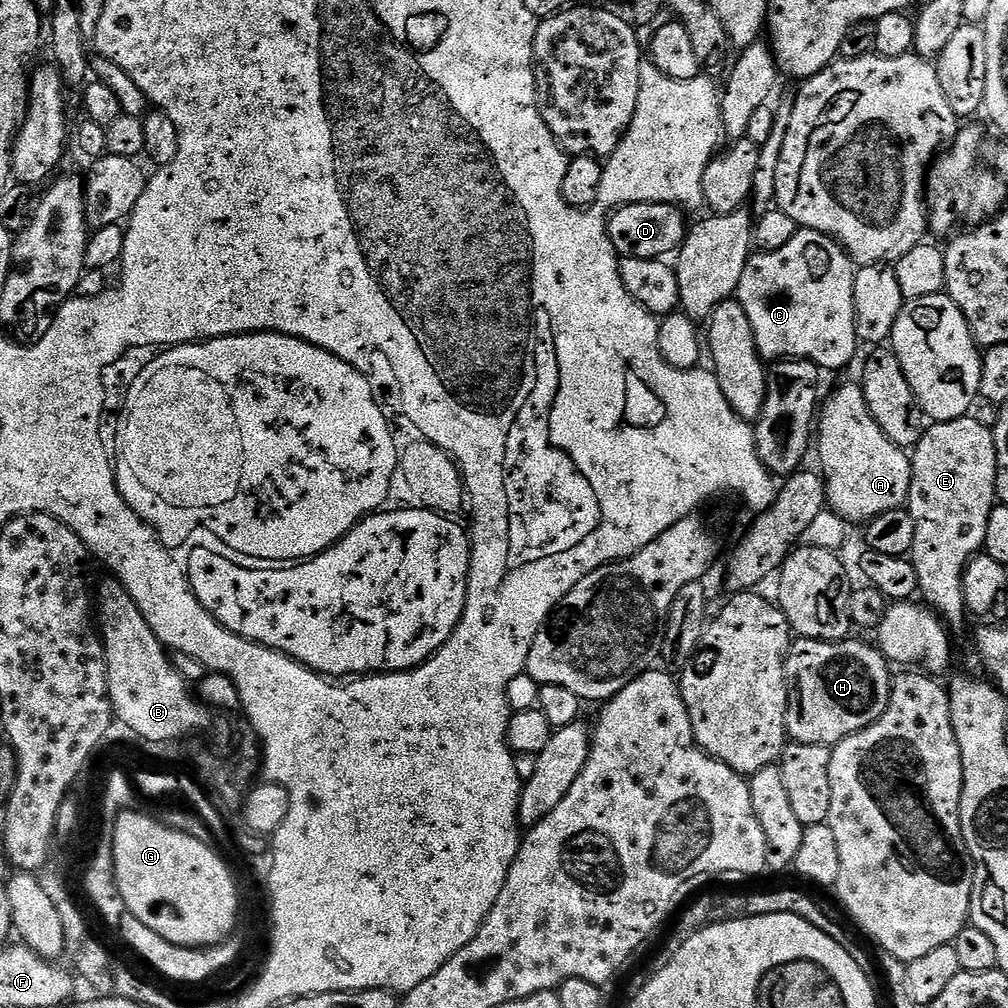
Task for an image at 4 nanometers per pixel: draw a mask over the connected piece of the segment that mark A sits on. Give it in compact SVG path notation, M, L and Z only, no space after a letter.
M859 383L844 384L825 404L823 401L818 412L818 444L819 440L818 468L824 478L824 489L828 491L827 507L836 512L845 522L863 525L876 516L907 505L912 477L912 461L909 453L894 442L890 442L886 434L882 434L882 426L874 422L870 414L870 406L866 406L863 387Z

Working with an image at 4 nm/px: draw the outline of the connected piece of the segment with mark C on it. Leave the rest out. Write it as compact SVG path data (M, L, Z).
M801 227L793 231L790 242L782 250L757 251L749 255L746 270L742 270L740 285L736 287L735 299L739 300L750 326L754 330L756 349L768 362L785 358L809 360L821 370L844 368L856 356L858 341L854 322L854 278L856 268L842 245L824 232Z

